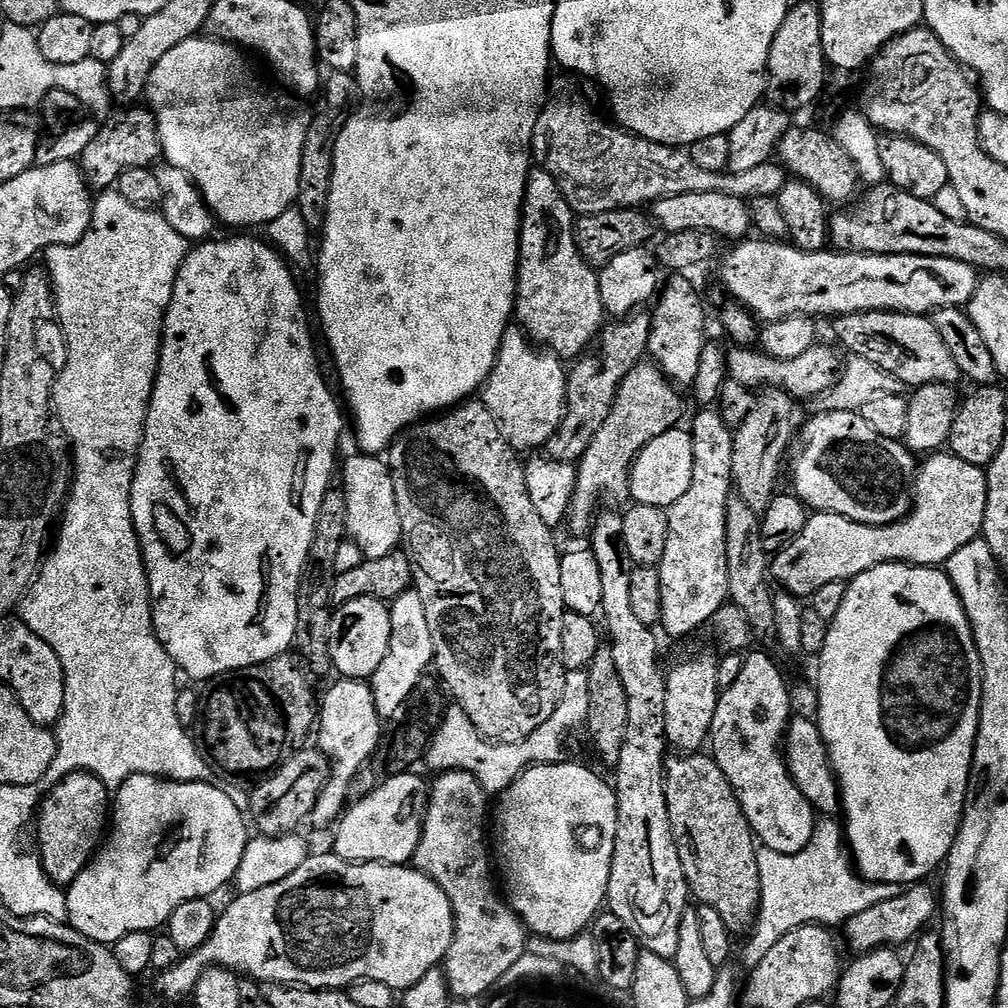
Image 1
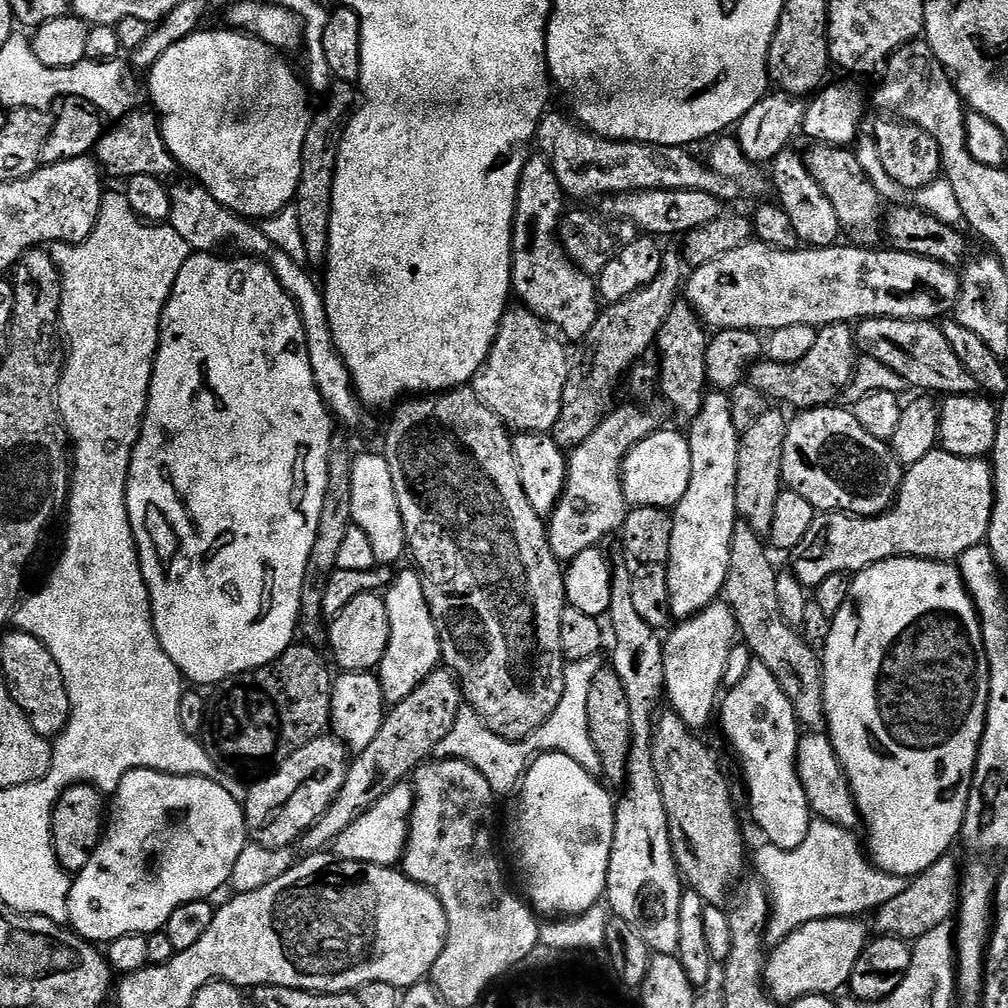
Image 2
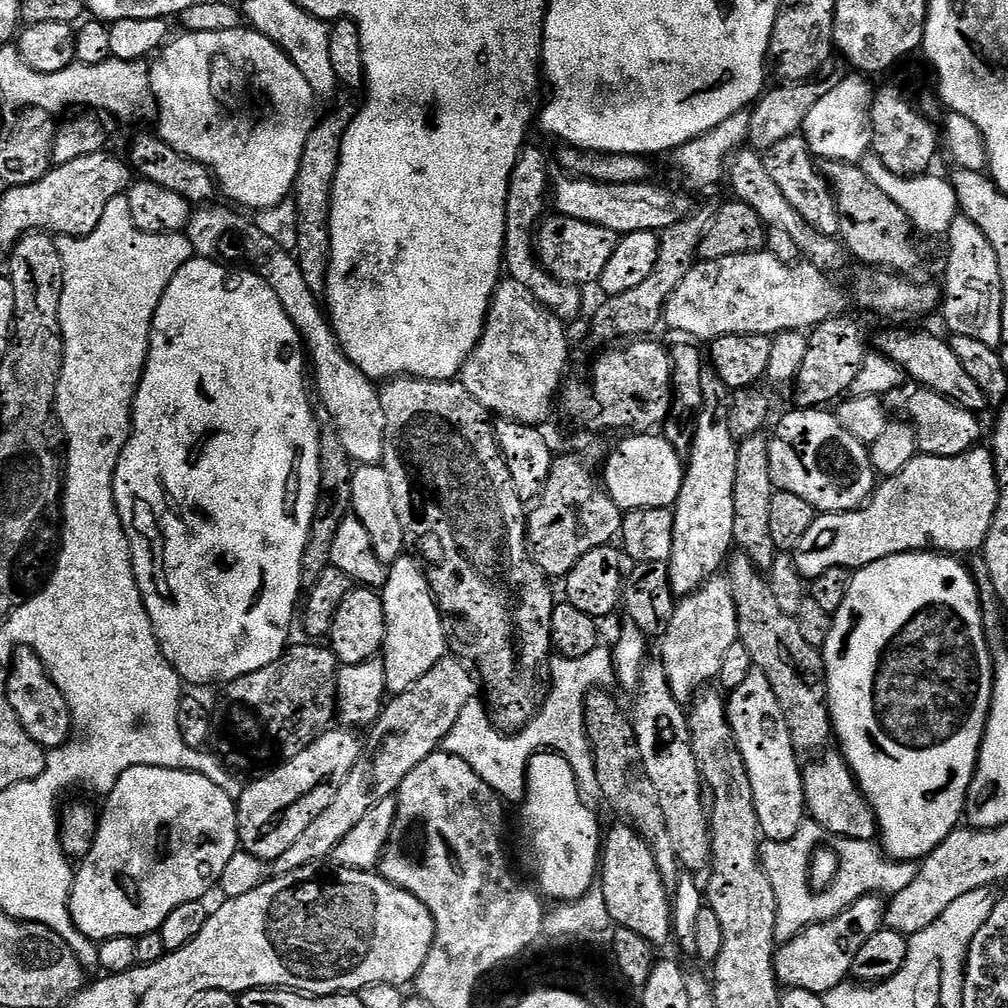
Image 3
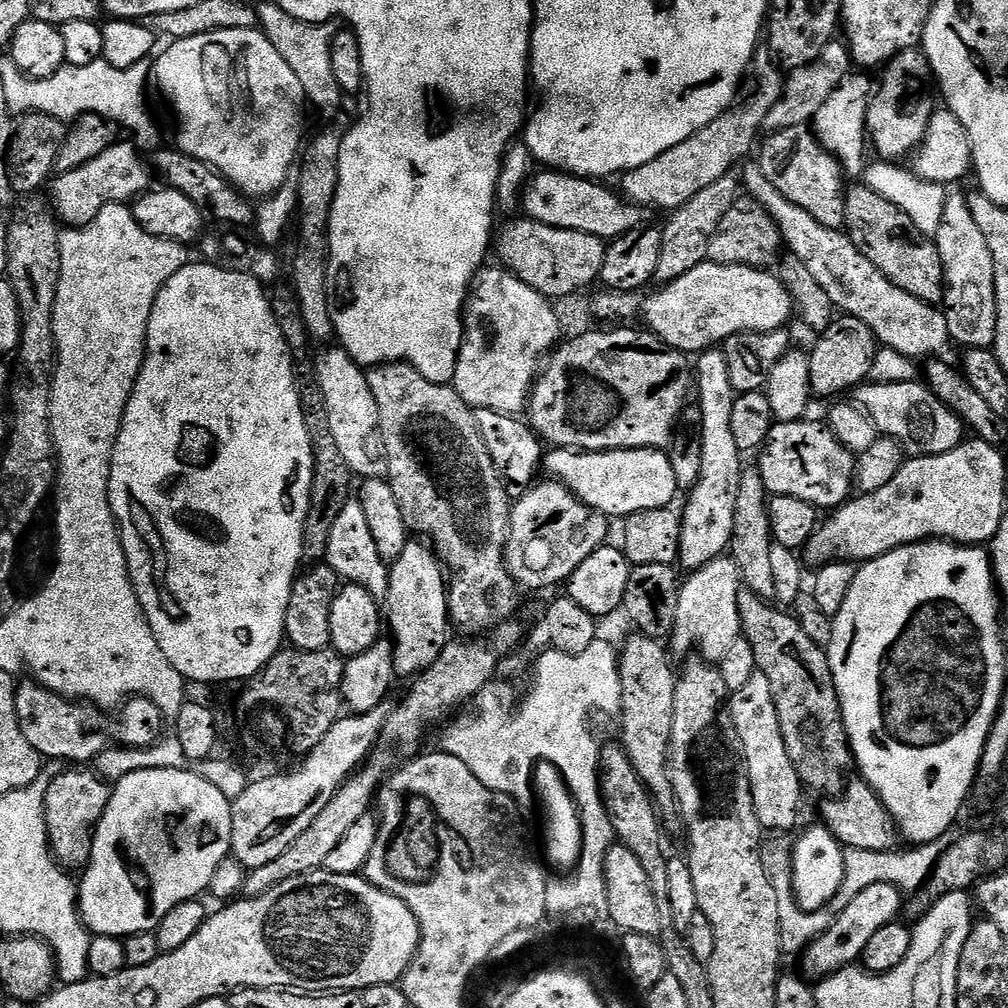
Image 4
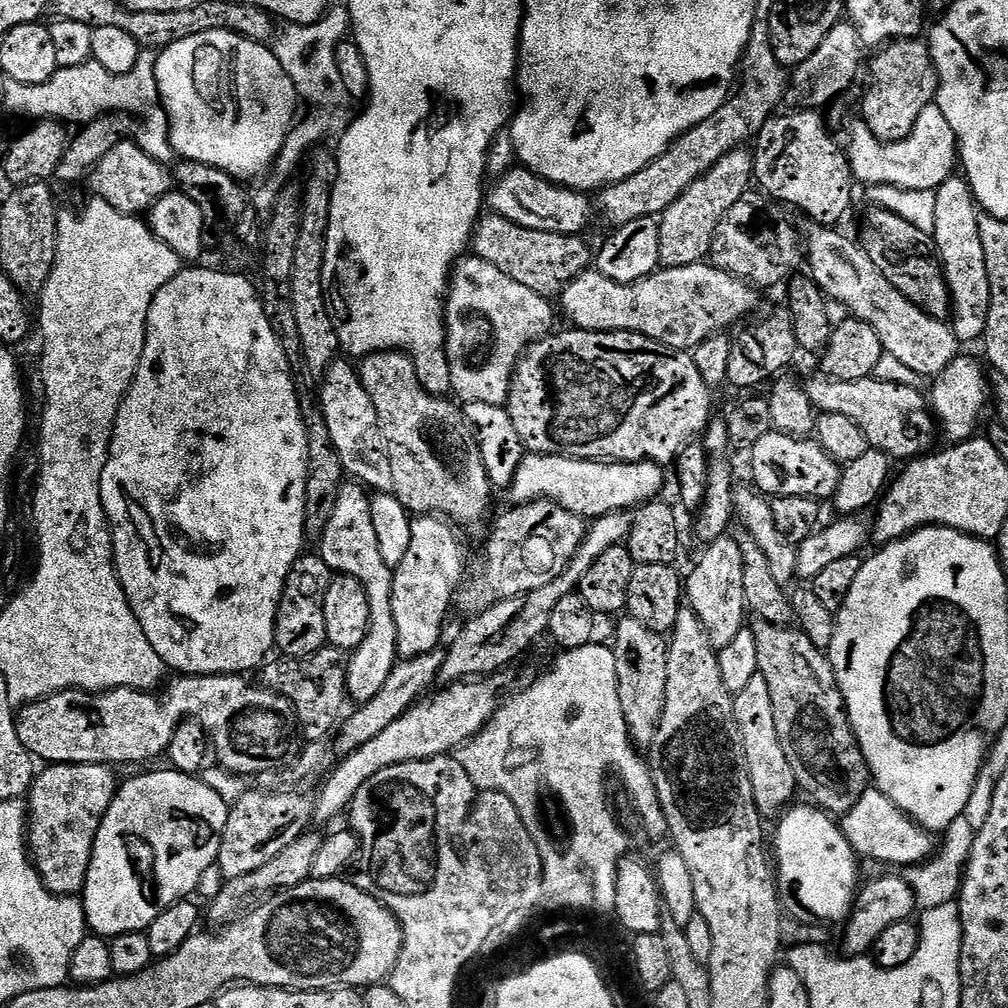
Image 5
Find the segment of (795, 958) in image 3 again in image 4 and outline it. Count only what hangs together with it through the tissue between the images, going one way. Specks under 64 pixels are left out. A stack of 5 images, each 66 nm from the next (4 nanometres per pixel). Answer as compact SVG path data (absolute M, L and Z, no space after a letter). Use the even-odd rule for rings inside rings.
M878 882L876 886L862 890L862 894L858 894L858 898L854 898L854 902L850 902L850 906L846 906L846 910L836 916L836 921L813 944L804 949L803 975L808 978L823 978L833 976L844 968L853 967L863 957L870 938L874 938L874 934L878 934L882 926L893 923L905 904L905 897L893 884Z

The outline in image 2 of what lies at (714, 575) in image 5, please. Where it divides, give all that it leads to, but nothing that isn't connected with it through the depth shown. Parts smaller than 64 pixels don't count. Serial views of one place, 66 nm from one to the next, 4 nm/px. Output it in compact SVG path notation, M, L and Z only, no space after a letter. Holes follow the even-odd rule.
M717 602L706 606L697 616L681 620L667 633L664 645L664 691L672 703L671 711L687 728L701 730L713 723L722 696L726 657L737 643L736 619L728 605Z

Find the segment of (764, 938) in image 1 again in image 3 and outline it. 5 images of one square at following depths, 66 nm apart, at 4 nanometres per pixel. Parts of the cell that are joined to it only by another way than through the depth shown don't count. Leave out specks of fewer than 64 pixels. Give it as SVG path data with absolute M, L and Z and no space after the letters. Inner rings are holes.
M811 820L798 826L798 834L786 842L764 840L760 846L760 864L764 867L770 886L774 886L776 899L776 942L785 944L802 930L830 918L838 918L858 898L882 896L891 898L898 890L906 890L914 882L918 868L907 860L893 860L876 840L851 840L839 838L834 851L838 858L838 874L829 888L817 890L812 886L812 857L816 855L826 834ZM820 844L820 845L819 845Z

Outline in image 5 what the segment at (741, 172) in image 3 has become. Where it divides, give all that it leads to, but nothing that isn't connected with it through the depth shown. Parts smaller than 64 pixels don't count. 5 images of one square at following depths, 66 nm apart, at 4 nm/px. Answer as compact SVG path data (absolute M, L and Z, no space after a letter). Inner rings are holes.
M816 226L813 229L813 232L809 236L807 233L806 236L806 264L812 267L810 269L812 279L823 290L825 296L831 298L835 303L837 300L838 303L845 304L852 311L849 313L855 319L865 320L870 326L874 326L887 355L898 358L900 362L910 366L910 370L917 372L921 378L928 378L928 376L935 378L956 361L962 344L953 334L951 323L922 311L914 302L910 302L910 298L903 296L888 281L886 274L882 270L878 270L878 266L874 266L874 258L870 258L870 254L866 254L864 247L857 241L855 244L850 237L836 232L840 230L832 226Z

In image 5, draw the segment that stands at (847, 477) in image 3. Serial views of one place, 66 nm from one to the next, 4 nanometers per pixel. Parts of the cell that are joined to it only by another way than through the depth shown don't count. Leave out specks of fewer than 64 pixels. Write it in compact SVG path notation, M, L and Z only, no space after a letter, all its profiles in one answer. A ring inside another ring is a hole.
M774 430L758 438L750 450L752 480L765 496L811 496L821 502L835 497L840 481L841 465L815 438L797 438Z

